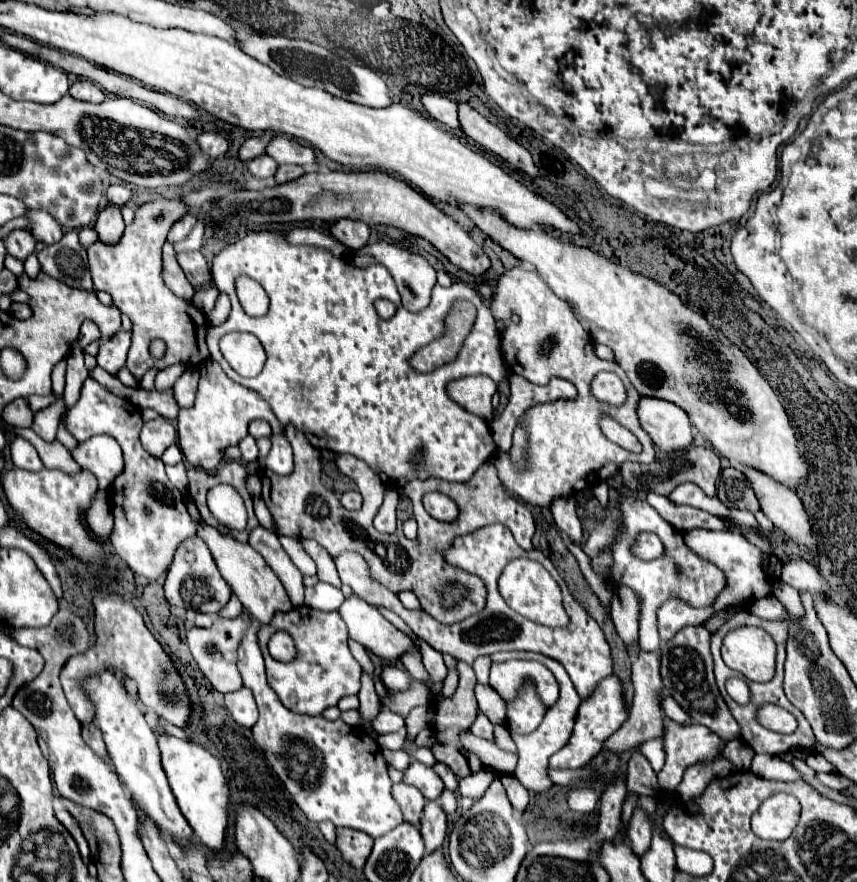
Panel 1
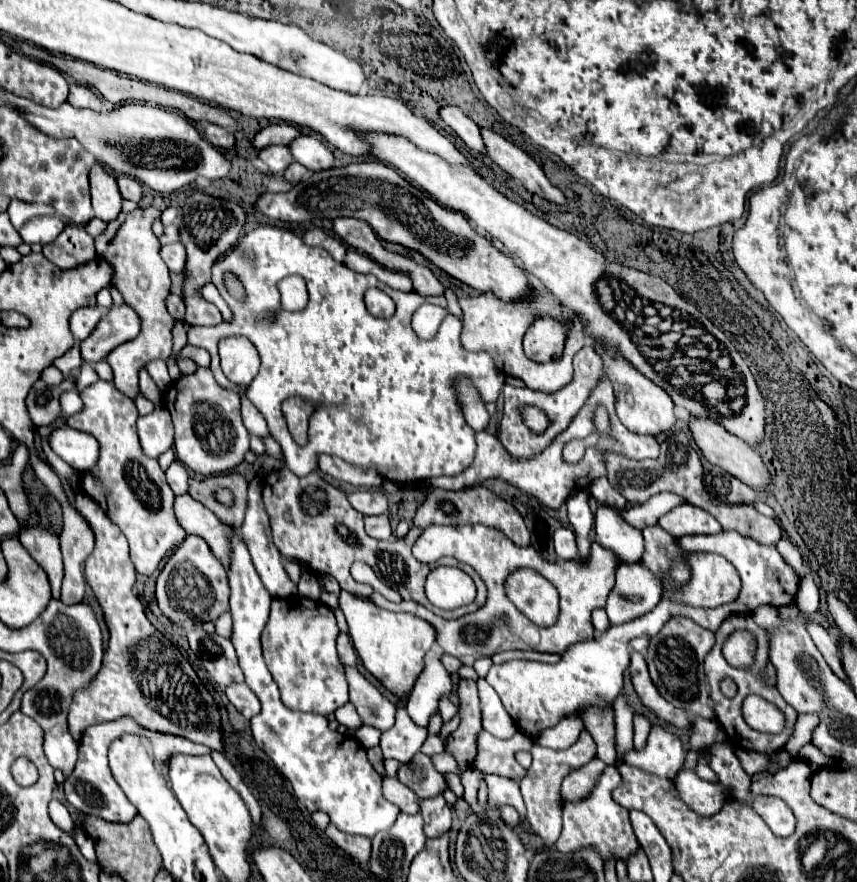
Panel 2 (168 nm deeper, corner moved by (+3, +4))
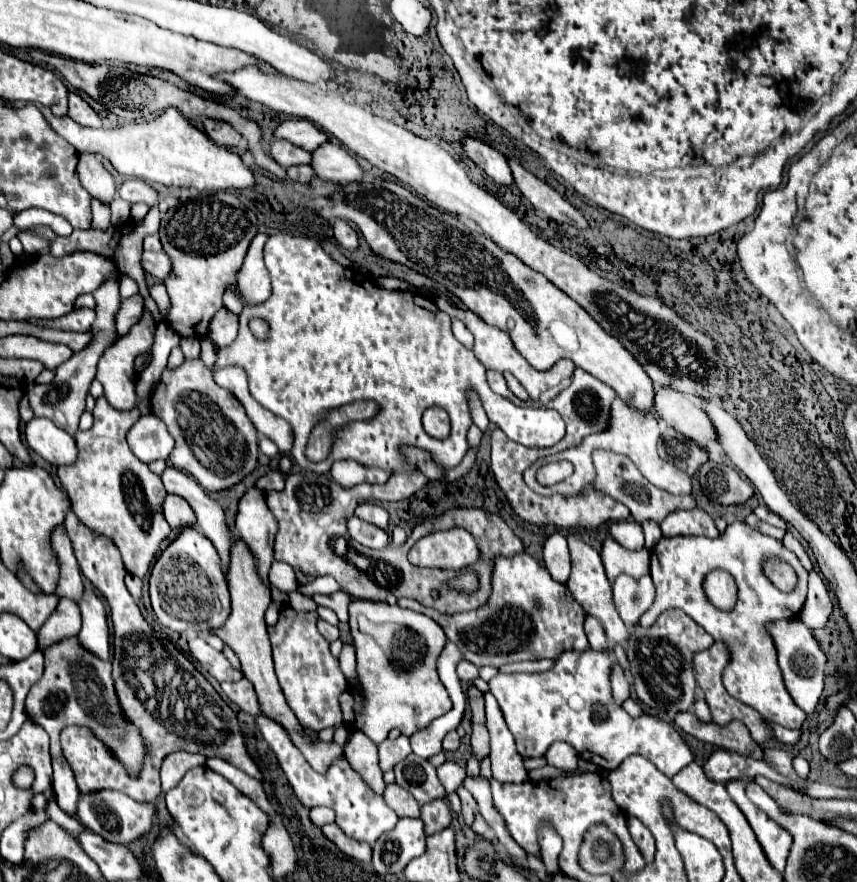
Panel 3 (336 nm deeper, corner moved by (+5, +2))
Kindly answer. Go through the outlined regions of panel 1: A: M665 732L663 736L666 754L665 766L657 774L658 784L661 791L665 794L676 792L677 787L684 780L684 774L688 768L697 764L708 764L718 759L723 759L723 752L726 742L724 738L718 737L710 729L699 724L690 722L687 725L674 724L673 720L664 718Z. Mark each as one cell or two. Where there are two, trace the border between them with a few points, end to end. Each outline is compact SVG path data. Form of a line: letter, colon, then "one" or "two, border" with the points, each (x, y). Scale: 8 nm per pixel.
A: one

